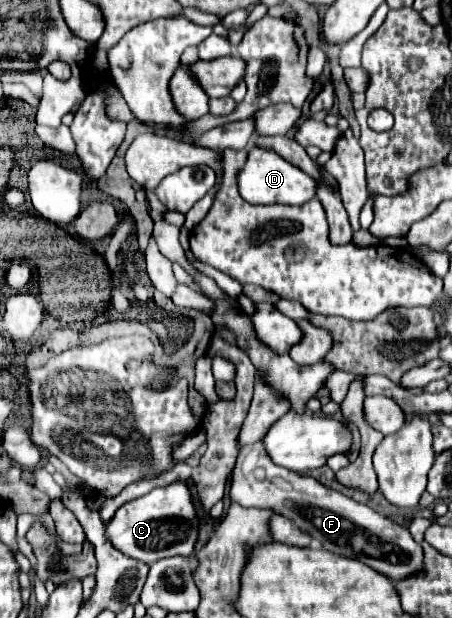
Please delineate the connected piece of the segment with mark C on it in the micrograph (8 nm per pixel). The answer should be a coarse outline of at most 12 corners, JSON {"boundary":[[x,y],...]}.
{"boundary":[[186,483],[156,487],[106,521],[108,539],[148,565],[192,555]]}

